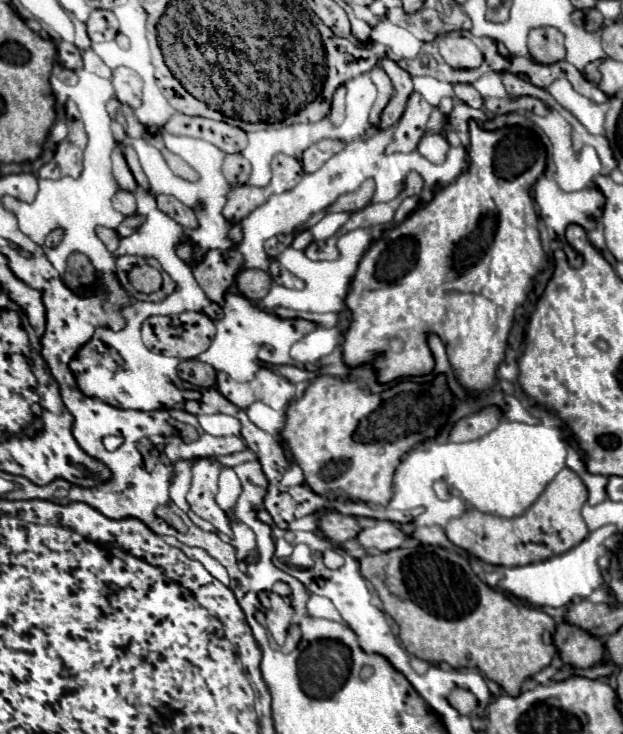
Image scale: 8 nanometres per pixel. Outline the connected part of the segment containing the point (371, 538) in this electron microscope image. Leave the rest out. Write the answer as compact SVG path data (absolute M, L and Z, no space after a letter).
M378 522L376 526L368 526L368 528L362 528L358 534L356 534L356 542L364 548L364 550L380 550L380 552L388 552L392 548L398 548L402 542L406 540L404 532L400 532L396 528L396 524L392 522Z

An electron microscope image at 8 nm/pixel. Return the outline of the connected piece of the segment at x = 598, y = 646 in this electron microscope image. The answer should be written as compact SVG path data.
M566 622L556 626L554 646L558 658L572 668L590 668L606 658L606 648L598 638L592 638L584 630Z

